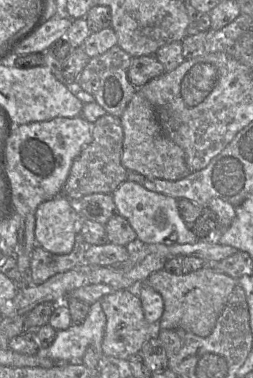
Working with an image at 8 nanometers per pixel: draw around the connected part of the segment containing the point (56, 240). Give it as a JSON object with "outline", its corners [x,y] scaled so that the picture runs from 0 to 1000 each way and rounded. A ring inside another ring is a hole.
{"outline":[[[241,513],[162,537],[142,556],[138,630],[190,667],[273,672],[320,611],[320,574],[296,534]]]}

